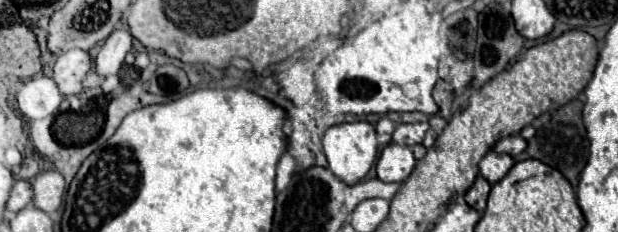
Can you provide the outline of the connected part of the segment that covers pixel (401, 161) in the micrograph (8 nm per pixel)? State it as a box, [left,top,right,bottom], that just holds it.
[377,143,415,181]

